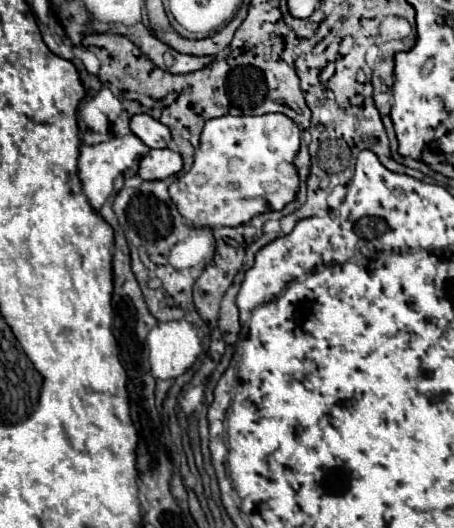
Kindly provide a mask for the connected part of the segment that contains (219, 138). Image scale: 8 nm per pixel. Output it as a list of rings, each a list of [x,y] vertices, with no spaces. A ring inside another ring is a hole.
[[[268,113],[260,117],[224,115],[208,119],[200,135],[200,145],[196,147],[194,153],[194,165],[184,177],[182,175],[176,177],[176,181],[170,185],[170,197],[190,227],[244,225],[260,213],[280,211],[294,201],[300,189],[298,171],[294,167],[294,157],[298,149],[300,149],[300,129],[290,117],[282,113]]]

